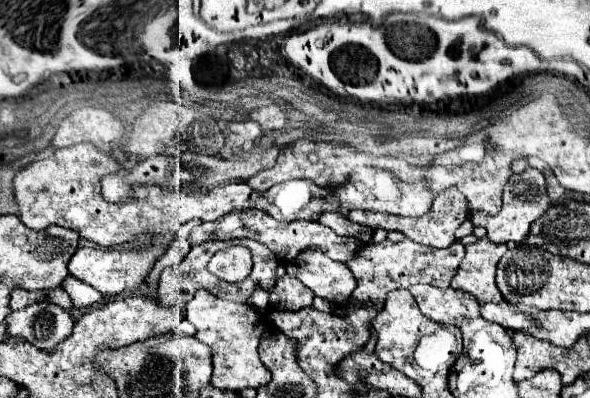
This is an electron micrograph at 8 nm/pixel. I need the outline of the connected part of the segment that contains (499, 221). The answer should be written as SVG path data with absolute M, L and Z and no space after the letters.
M514 176L514 182L508 182L508 184L512 184L514 190L504 190L504 206L496 216L490 216L490 214L478 212L478 210L470 210L470 222L474 226L484 226L488 230L488 238L496 244L520 244L520 242L524 242L528 232L530 232L532 222L538 220L550 208L546 182L532 186L532 182L524 180L522 176L520 178Z

